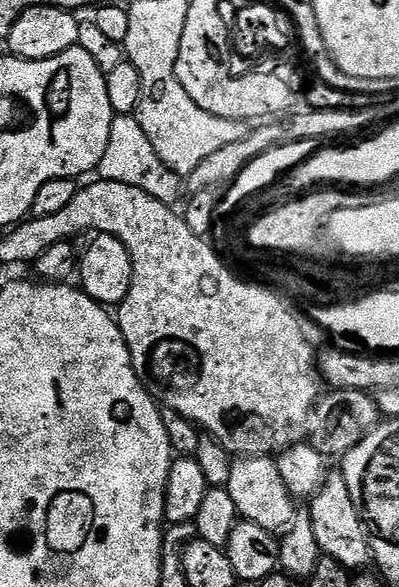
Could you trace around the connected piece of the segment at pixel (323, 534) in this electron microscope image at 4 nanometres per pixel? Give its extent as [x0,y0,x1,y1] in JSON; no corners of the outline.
[308,471,371,571]

